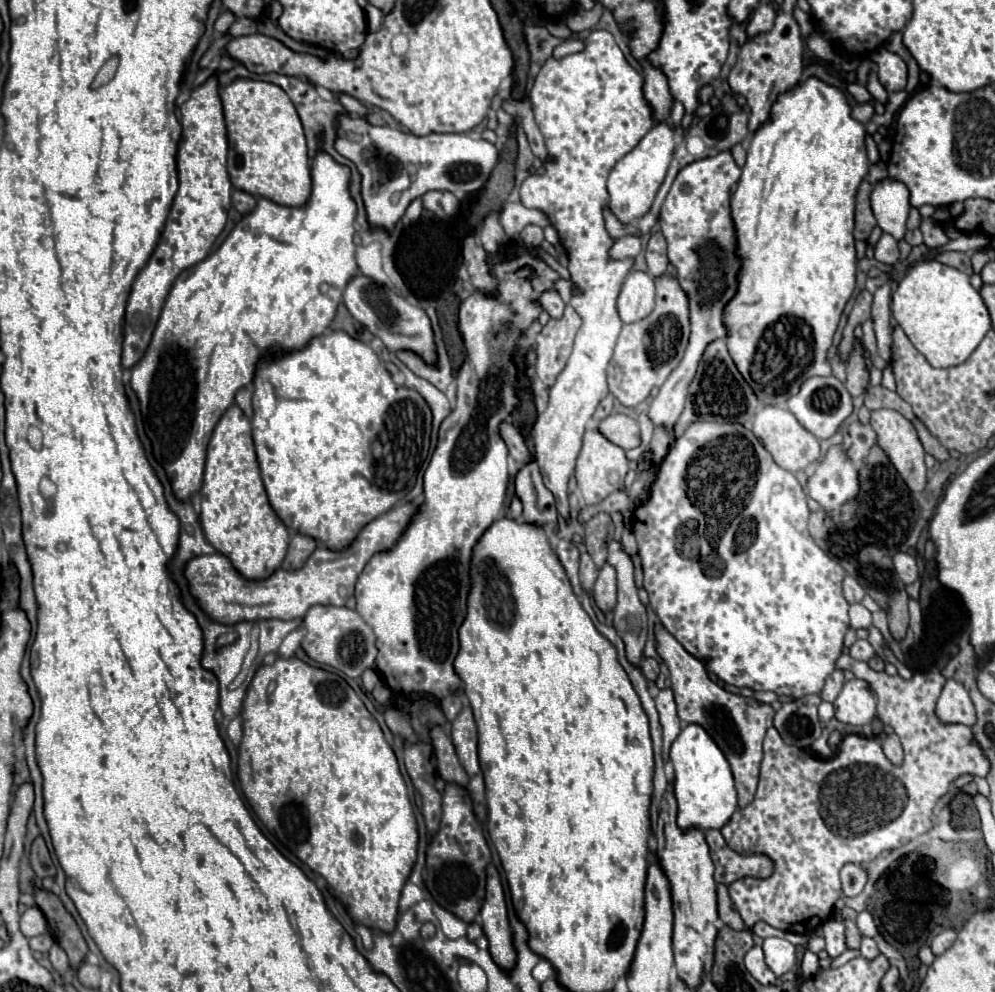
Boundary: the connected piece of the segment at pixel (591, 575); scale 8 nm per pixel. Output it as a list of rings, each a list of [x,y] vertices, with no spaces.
[[[581,553],[581,559],[579,561],[581,561],[579,579],[581,579],[583,589],[589,593],[591,587],[593,587],[593,583],[595,583],[595,579],[597,579],[597,567],[595,567],[595,563],[591,561],[591,557],[587,553]]]

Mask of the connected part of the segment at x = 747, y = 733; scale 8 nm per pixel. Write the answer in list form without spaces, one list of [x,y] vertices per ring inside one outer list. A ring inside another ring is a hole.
[[[655,625],[655,641],[657,653],[663,663],[669,667],[671,689],[677,703],[677,715],[685,723],[701,725],[709,737],[723,751],[727,761],[731,763],[731,771],[735,777],[735,787],[739,793],[739,805],[745,807],[753,801],[755,787],[759,781],[759,765],[763,759],[763,737],[765,731],[773,725],[775,709],[771,705],[759,703],[755,697],[743,697],[731,691],[725,691],[721,685],[713,683],[707,673],[707,661],[693,657],[685,647],[661,625]]]

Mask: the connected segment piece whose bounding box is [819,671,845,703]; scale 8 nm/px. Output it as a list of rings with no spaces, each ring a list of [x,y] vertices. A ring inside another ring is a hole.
[[[833,671],[833,673],[827,677],[823,691],[819,693],[819,695],[821,695],[821,699],[823,699],[823,701],[833,703],[833,701],[835,701],[835,697],[839,695],[839,691],[841,691],[843,683],[845,683],[845,679],[843,679],[843,671]]]

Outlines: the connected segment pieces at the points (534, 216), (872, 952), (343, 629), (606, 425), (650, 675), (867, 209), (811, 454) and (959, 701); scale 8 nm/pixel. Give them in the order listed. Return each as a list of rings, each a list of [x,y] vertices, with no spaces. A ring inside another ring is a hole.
[[[503,203],[501,211],[499,211],[499,223],[505,229],[509,239],[517,239],[519,233],[523,231],[523,227],[527,225],[539,225],[539,227],[547,227],[549,219],[543,211],[537,209],[527,209],[521,203]]]
[[[863,937],[861,939],[861,955],[867,957],[867,959],[873,959],[879,955],[879,949],[877,949],[877,943],[871,939],[871,937]]]
[[[313,605],[305,613],[301,629],[309,629],[309,633],[301,641],[301,647],[313,661],[317,661],[321,665],[331,665],[353,679],[361,677],[361,673],[367,667],[375,667],[377,649],[375,649],[373,629],[361,617],[357,617],[355,611],[351,611],[347,607]],[[357,631],[359,631],[359,645],[357,645]]]
[[[615,413],[599,421],[597,431],[607,437],[611,443],[619,445],[621,449],[633,449],[641,443],[639,439],[639,425],[635,419]]]
[[[643,659],[641,661],[641,671],[647,681],[655,681],[659,675],[659,663],[655,659]]]
[[[863,181],[857,191],[857,209],[855,209],[855,239],[867,241],[873,227],[877,225],[871,205],[869,205],[869,195],[871,195],[871,183]]]
[[[763,407],[757,417],[755,417],[755,423],[753,423],[753,433],[755,437],[763,443],[763,447],[771,453],[773,461],[791,471],[791,473],[797,473],[797,471],[803,471],[807,469],[811,463],[815,463],[819,459],[819,439],[815,435],[811,435],[807,429],[803,429],[803,425],[799,425],[799,421],[795,419],[795,415],[787,409],[781,409],[781,407]]]
[[[949,679],[941,691],[941,697],[937,701],[937,709],[935,709],[937,717],[947,723],[947,725],[967,725],[973,727],[977,721],[975,715],[975,707],[971,703],[969,693],[965,691],[965,687],[953,679]]]

